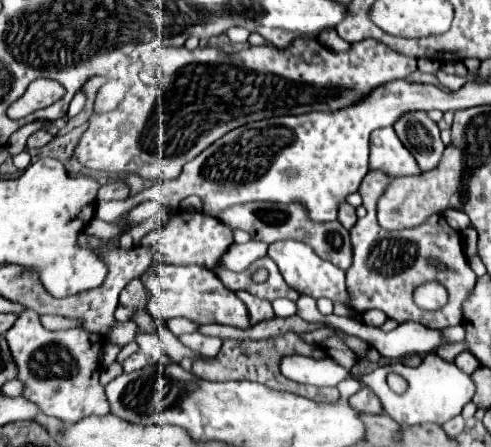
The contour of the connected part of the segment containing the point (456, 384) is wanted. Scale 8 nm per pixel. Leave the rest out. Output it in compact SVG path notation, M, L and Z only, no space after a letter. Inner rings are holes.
M435 352L425 354L417 368L409 368L401 362L379 366L371 374L363 376L363 384L377 394L385 414L389 414L399 426L415 426L415 424L425 424L425 422L445 424L447 420L461 414L463 406L467 402L471 402L471 398L475 394L473 378L469 374L461 372L453 362L447 362L441 356L437 356ZM391 372L401 374L407 380L407 390L403 394L395 394L389 390L387 376Z

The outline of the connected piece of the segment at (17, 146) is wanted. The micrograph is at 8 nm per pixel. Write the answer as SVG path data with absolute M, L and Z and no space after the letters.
M35 122L35 124L25 124L23 128L19 128L11 138L9 138L9 144L7 144L7 152L11 154L11 156L15 156L15 154L19 154L19 152L23 152L23 148L25 148L25 142L27 142L27 138L35 132L35 130L39 130L39 128L43 128L45 124L41 124L41 122Z

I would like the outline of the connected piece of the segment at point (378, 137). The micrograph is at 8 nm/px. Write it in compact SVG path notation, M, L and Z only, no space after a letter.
M379 128L377 132L373 132L369 148L369 172L379 170L385 172L389 178L423 174L423 170L409 154L409 150L401 144L393 128Z

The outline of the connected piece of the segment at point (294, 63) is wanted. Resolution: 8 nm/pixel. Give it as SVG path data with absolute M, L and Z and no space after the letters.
M295 40L293 44L289 44L289 48L283 48L283 50L277 50L273 46L249 46L247 50L241 50L241 52L235 52L235 54L227 54L219 48L195 48L195 50L187 50L187 48L153 48L149 50L149 44L145 48L141 48L141 54L139 58L131 60L129 64L119 64L123 66L123 74L125 74L125 80L127 80L127 94L125 98L121 100L121 104L107 112L107 114L93 114L89 118L89 128L87 132L83 134L77 150L75 150L75 156L79 158L79 162L91 170L105 170L105 172L129 172L129 174L139 174L141 178L147 178L147 180L175 180L177 174L181 174L181 168L185 166L185 162L193 160L195 156L199 156L205 148L209 148L215 140L219 140L221 136L225 136L227 132L231 132L233 128L239 128L239 126L245 126L249 122L255 122L255 120L263 120L263 118L273 118L273 116L279 116L279 114L305 114L305 112L311 112L311 110L339 110L339 108L345 108L345 106L351 106L355 102L359 102L361 98L365 98L375 86L379 84L385 84L389 80L397 80L397 78L407 78L409 74L413 74L417 70L417 60L415 58L409 58L409 56L403 56L399 52L393 52L389 46L381 44L379 40L361 40L361 42L353 42L349 46L347 52L333 52L329 48L325 48L323 44L319 44L319 40Z

